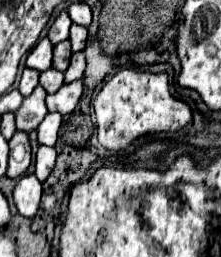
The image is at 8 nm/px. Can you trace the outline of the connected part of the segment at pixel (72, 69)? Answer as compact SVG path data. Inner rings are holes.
M76 52L72 58L70 58L70 66L68 70L64 72L66 74L66 82L74 82L74 80L80 80L82 74L84 74L84 68L86 68L86 56L84 52Z

